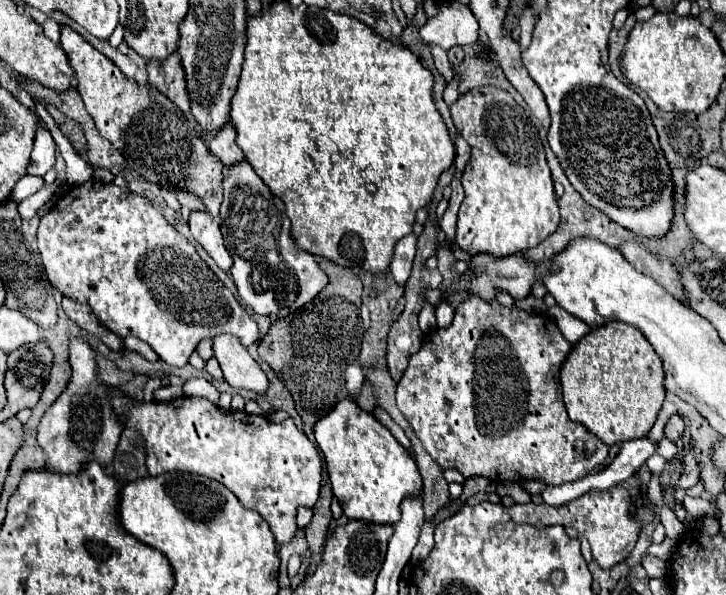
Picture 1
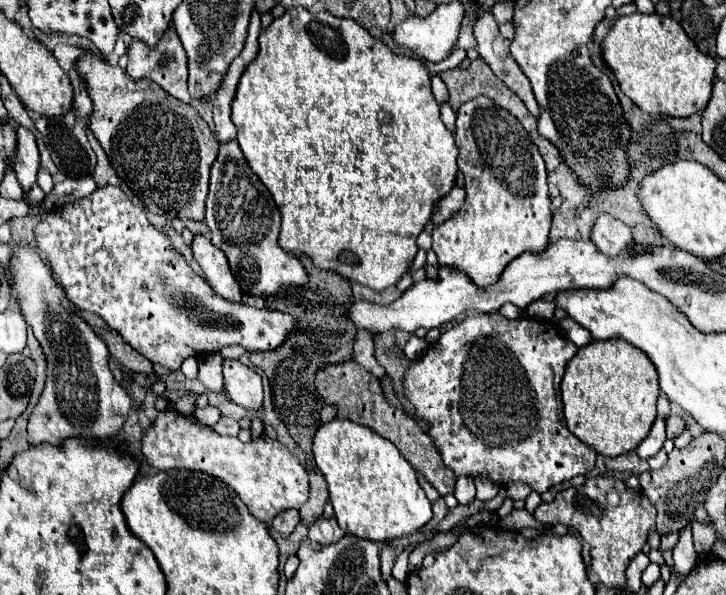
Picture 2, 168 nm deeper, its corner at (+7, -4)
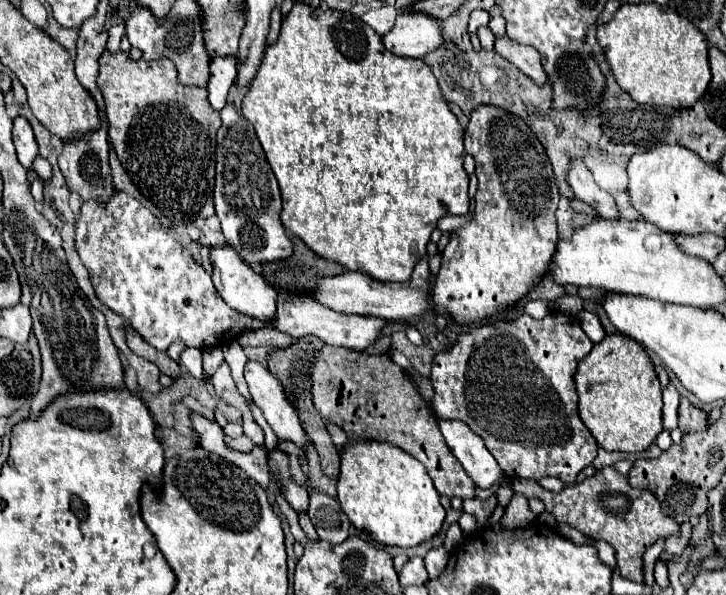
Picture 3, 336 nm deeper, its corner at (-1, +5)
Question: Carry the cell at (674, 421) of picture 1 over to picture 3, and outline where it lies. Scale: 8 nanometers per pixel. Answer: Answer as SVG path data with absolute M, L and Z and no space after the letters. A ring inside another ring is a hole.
M682 397L680 409L678 409L678 427L682 433L708 429L708 413L694 407L686 397Z

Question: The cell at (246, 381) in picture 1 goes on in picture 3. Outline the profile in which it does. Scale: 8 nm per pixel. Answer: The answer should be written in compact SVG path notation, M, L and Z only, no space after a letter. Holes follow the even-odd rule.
M248 361L248 363L246 363L244 377L246 377L246 381L248 381L248 387L250 387L250 393L252 393L252 399L254 399L256 407L264 413L264 417L266 417L268 425L272 427L272 431L276 433L276 437L278 437L280 441L290 441L290 443L294 443L294 445L304 453L302 459L306 459L306 449L312 445L312 441L310 441L310 437L308 437L308 435L304 433L304 429L302 429L302 423L300 423L300 419L298 419L296 407L286 399L286 393L284 393L282 383L280 383L276 377L272 377L272 373L270 373L264 365L260 365L258 361Z

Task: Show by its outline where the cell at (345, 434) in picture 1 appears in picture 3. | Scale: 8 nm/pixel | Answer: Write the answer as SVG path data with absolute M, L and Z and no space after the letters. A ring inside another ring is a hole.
M348 441L340 459L338 501L360 533L388 547L416 547L440 533L446 511L424 465L412 455L390 443Z

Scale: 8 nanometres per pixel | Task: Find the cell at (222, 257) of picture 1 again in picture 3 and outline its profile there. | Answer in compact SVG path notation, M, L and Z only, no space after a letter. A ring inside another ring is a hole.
M216 247L210 251L210 259L214 265L214 285L220 293L220 297L238 313L244 313L248 317L256 317L264 323L270 323L276 317L276 291L274 287L258 273L254 273L254 269L244 263L244 259L240 259L240 255L230 247Z

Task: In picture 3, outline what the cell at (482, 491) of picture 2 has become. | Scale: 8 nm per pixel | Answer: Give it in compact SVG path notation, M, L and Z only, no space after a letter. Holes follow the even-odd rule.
M438 419L438 425L450 451L480 489L488 489L496 479L502 477L496 459L490 455L484 441L466 423Z

